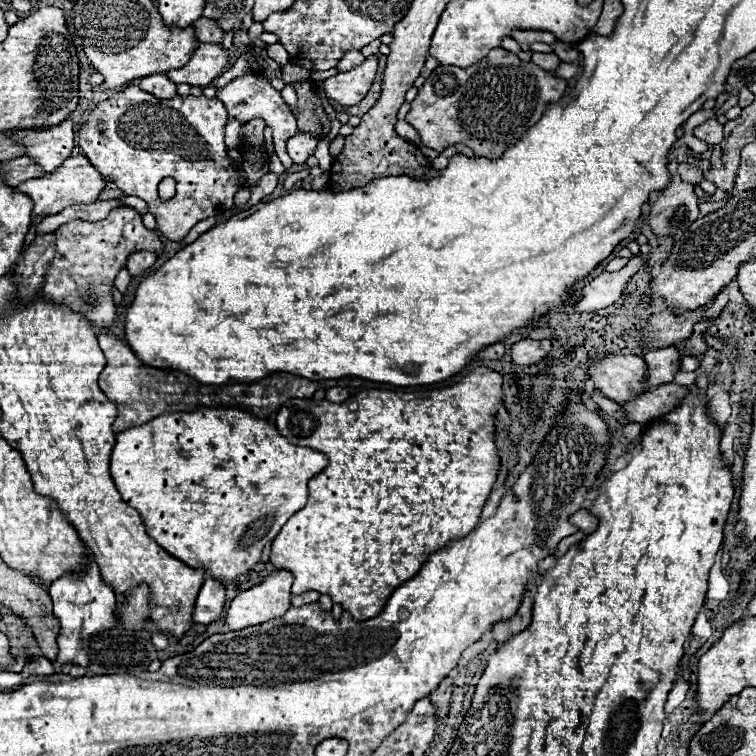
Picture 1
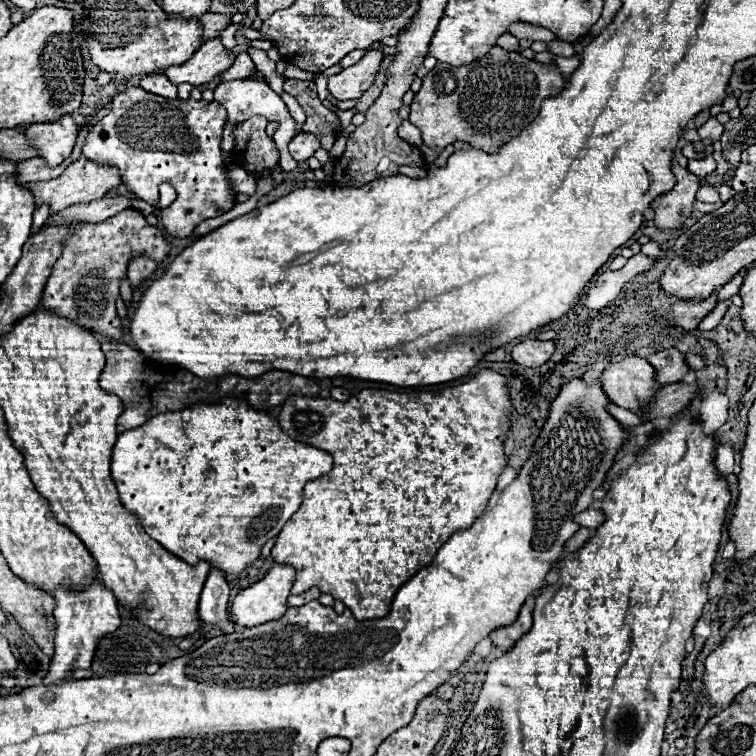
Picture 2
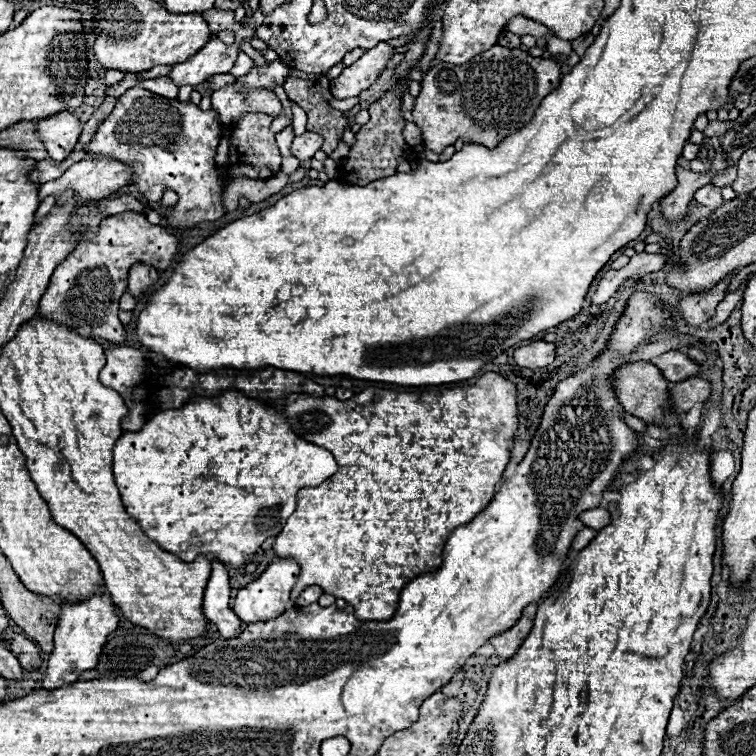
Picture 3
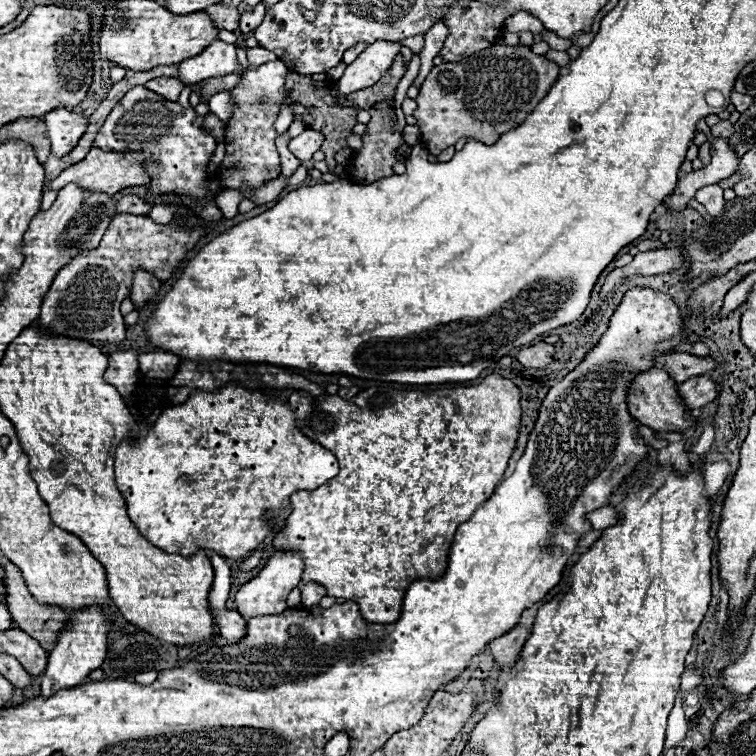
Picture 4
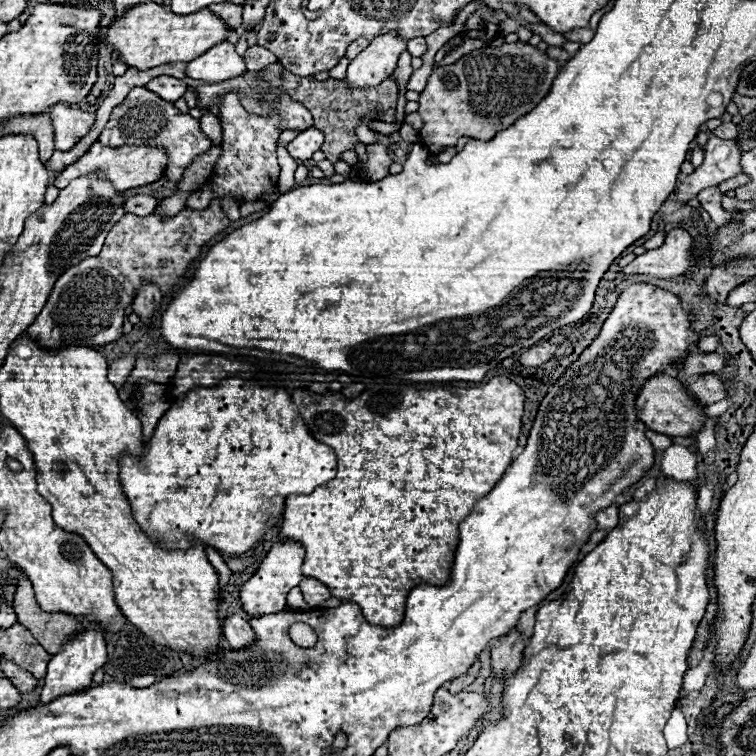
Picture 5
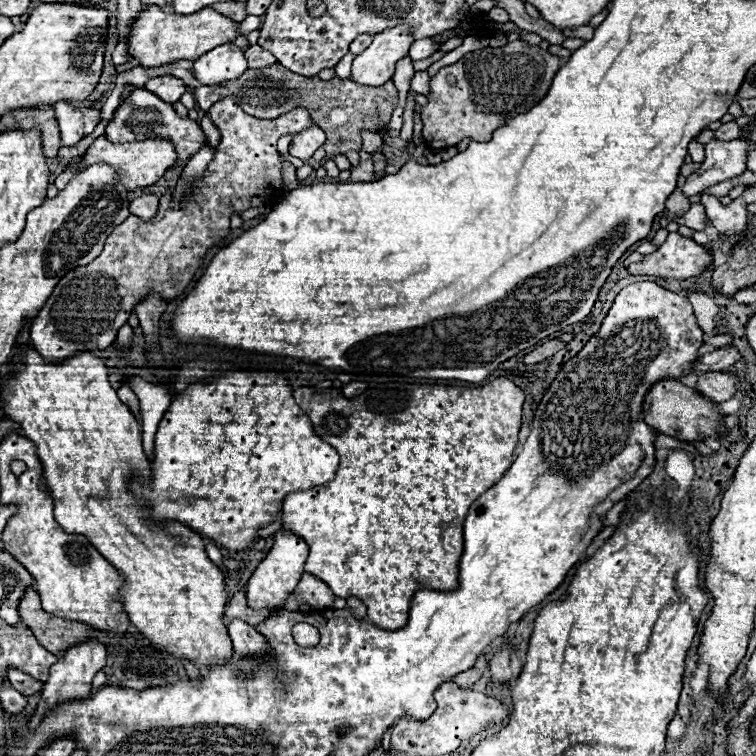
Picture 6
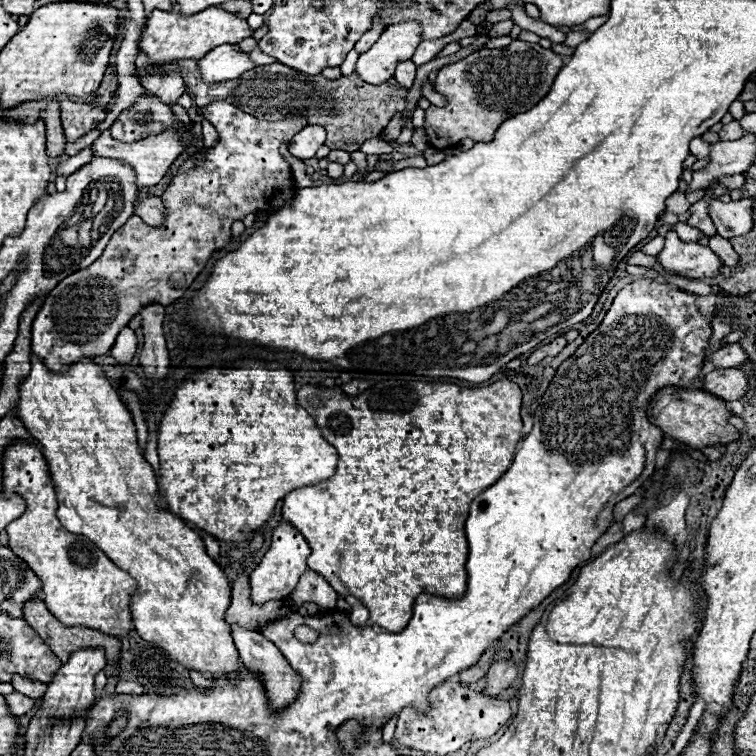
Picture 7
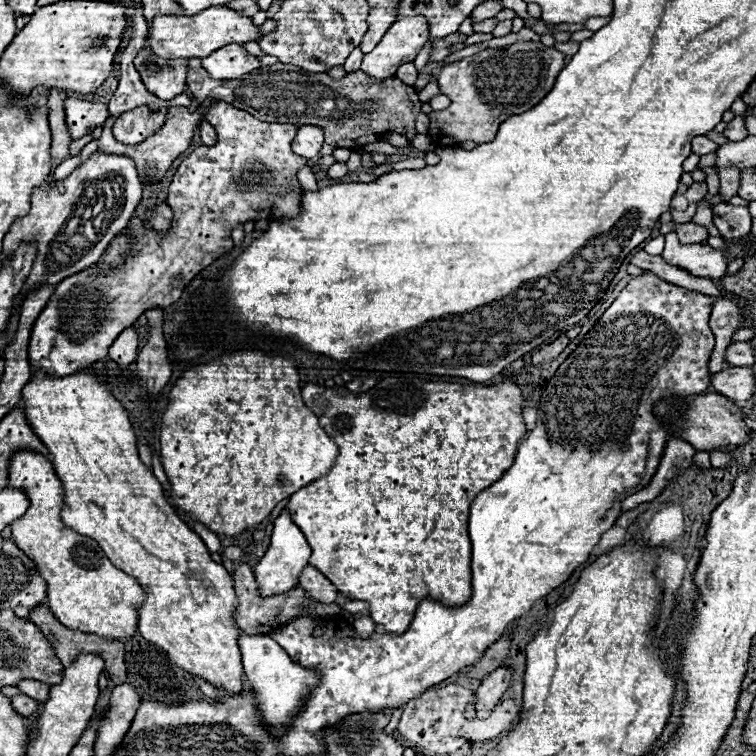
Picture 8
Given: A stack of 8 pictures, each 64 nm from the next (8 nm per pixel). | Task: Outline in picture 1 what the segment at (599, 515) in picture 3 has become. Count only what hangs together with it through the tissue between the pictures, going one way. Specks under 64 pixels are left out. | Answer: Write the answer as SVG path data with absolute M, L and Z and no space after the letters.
M588 510L576 512L574 516L570 516L570 522L576 524L580 530L584 530L584 532L588 532L588 534L594 532L594 528L598 526L598 518L592 516L592 512L588 512Z

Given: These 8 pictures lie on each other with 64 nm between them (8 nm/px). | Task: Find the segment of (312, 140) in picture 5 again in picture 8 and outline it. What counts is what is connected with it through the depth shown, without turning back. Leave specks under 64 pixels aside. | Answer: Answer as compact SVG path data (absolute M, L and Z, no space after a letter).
M300 126L298 134L292 142L292 150L294 150L294 154L298 154L302 158L314 158L314 156L318 156L322 144L324 144L322 128L318 128L318 126Z

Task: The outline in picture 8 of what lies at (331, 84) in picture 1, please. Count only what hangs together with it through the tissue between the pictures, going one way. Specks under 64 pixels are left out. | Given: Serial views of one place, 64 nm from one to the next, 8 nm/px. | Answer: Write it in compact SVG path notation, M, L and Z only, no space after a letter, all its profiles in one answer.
M424 16L398 18L388 28L380 44L372 52L364 54L362 70L376 80L390 78L402 64L414 62L428 40L430 28Z

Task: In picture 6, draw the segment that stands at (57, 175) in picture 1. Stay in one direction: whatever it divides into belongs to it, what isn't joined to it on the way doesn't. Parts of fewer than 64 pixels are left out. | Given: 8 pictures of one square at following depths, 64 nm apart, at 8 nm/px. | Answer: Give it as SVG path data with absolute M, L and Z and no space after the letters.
M100 136L100 138L96 138L92 142L92 148L86 150L84 160L76 168L68 168L66 172L58 174L56 188L62 190L68 184L70 176L74 176L74 172L78 172L78 170L82 170L82 168L86 168L90 164L96 164L98 160L104 160L106 164L112 164L120 172L122 184L126 188L130 188L130 190L134 190L138 186L152 186L152 184L156 184L164 176L164 172L170 166L174 166L176 158L178 158L178 154L176 154L174 144L170 140L142 140L142 142L128 142L128 144L112 144L106 136Z

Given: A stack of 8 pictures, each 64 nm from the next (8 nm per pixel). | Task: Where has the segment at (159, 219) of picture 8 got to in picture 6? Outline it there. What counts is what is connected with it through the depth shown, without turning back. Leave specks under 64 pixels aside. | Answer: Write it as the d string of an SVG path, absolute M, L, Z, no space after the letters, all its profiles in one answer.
M146 194L146 196L134 198L134 200L130 202L130 212L136 214L138 218L142 218L144 222L156 218L156 212L158 212L158 196Z

